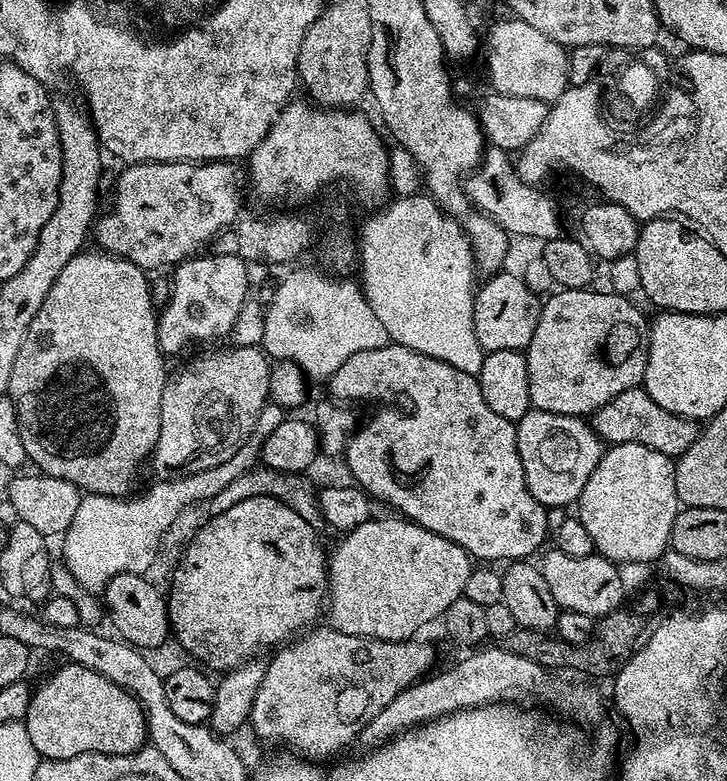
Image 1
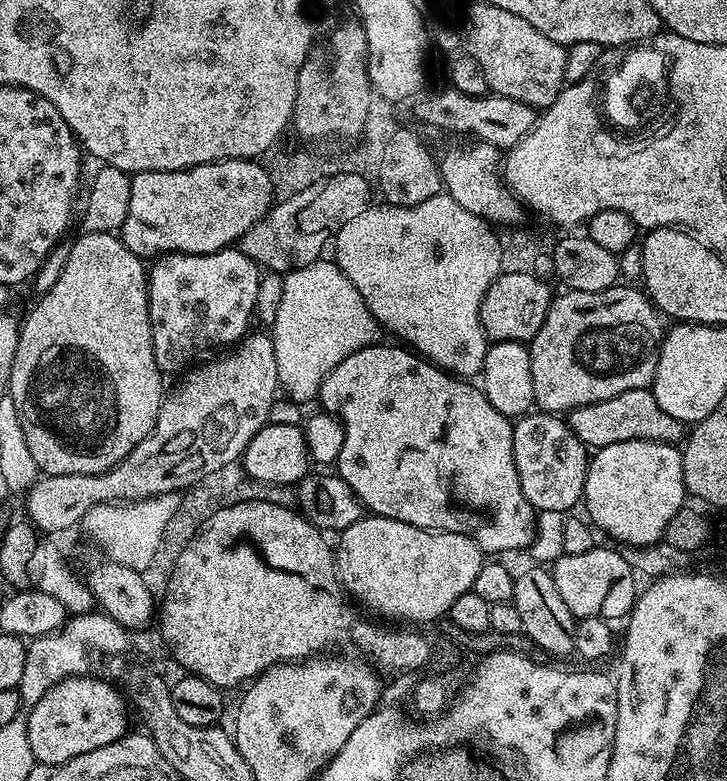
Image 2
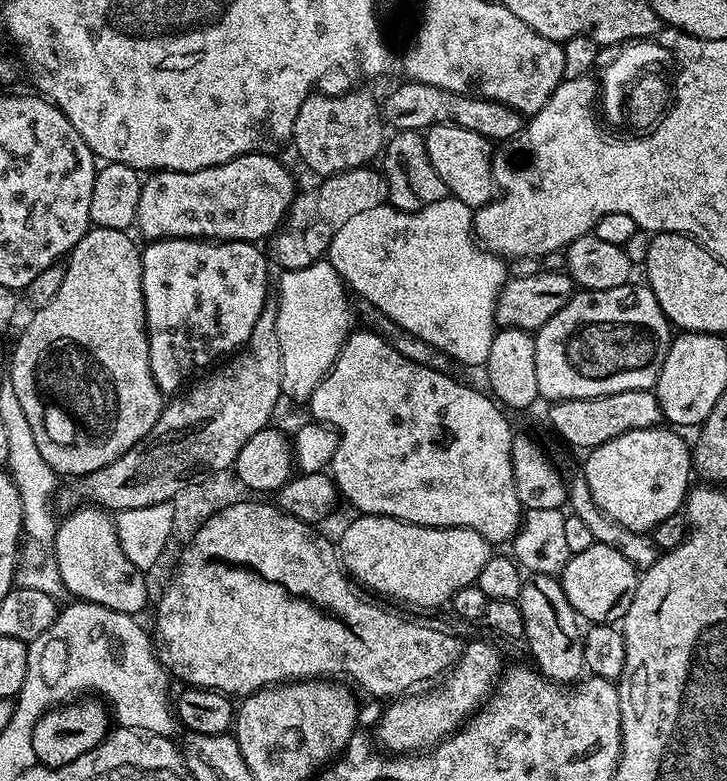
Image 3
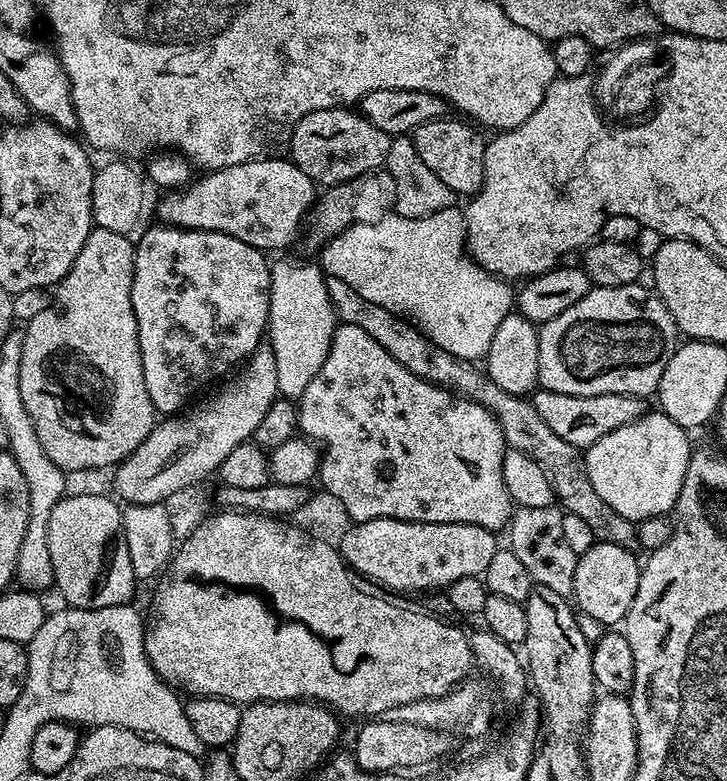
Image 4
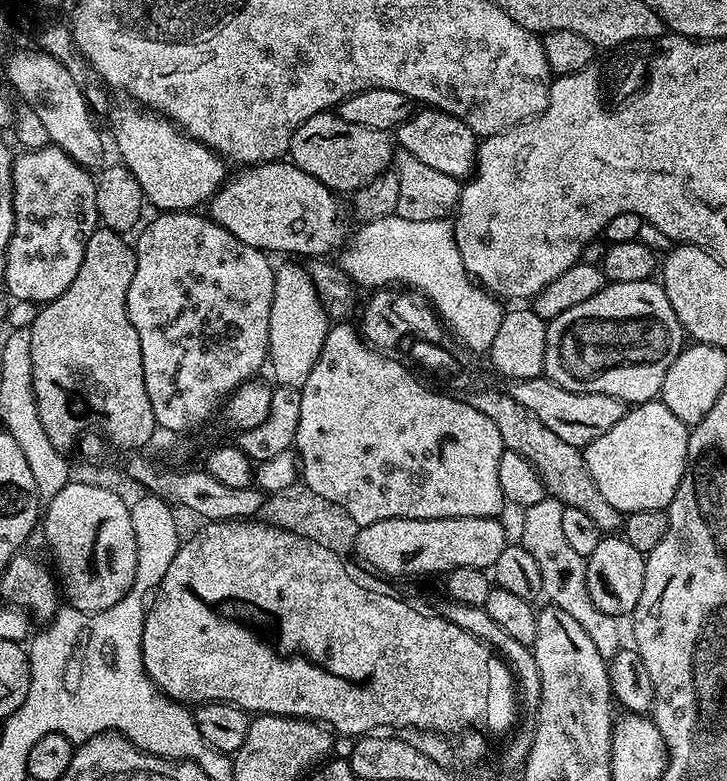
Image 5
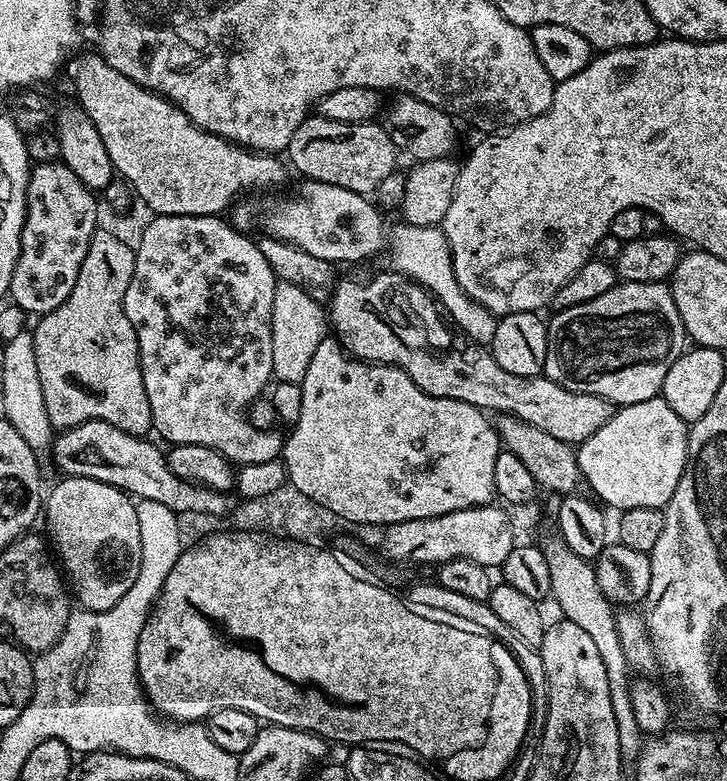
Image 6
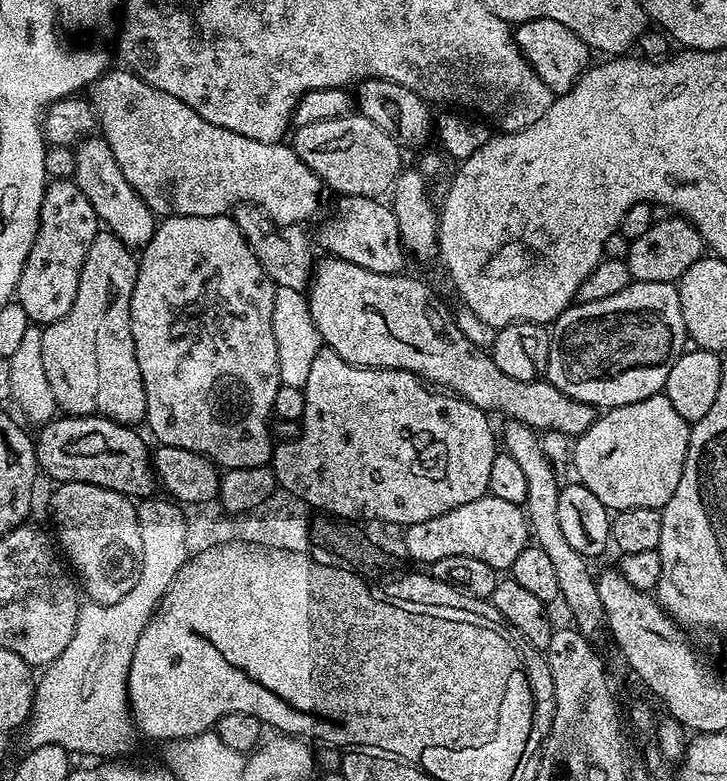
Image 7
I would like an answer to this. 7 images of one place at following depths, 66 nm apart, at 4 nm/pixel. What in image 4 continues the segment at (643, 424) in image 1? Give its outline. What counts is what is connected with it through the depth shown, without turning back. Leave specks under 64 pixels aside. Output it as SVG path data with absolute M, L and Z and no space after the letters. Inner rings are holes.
M540 388L531 393L530 399L534 410L538 410L542 422L558 434L558 438L570 442L570 446L587 450L598 442L598 438L606 438L618 426L630 426L646 411L645 401L639 396L630 394L594 394L593 396L575 396L574 394L558 394L554 390Z

